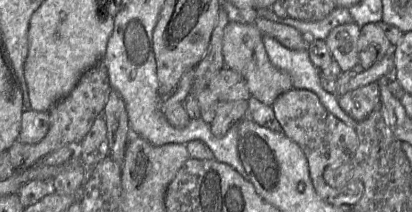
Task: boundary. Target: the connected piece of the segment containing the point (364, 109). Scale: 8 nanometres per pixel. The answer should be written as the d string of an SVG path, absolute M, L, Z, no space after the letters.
M377 82L349 91L338 97L342 110L356 122L365 120L380 105Z

